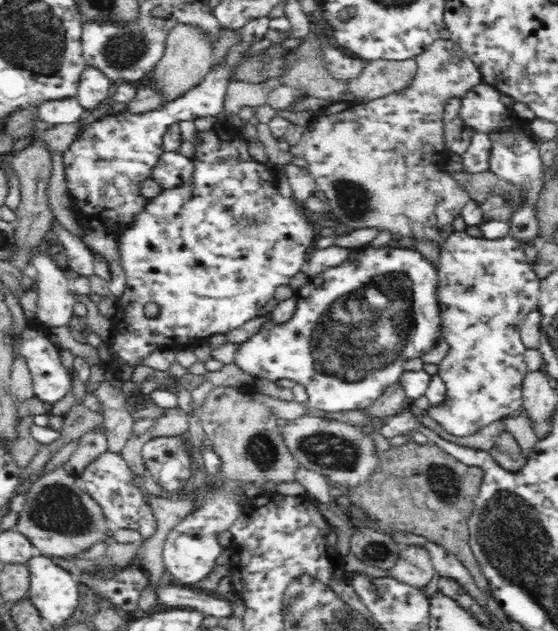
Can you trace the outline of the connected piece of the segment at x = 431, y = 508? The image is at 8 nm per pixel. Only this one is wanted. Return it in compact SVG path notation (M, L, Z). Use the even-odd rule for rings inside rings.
M408 441L390 448L380 457L382 468L369 483L352 490L350 503L362 511L362 523L382 535L422 535L455 555L474 577L476 585L489 595L489 583L469 544L469 515L479 495L483 471L458 461L431 444Z

